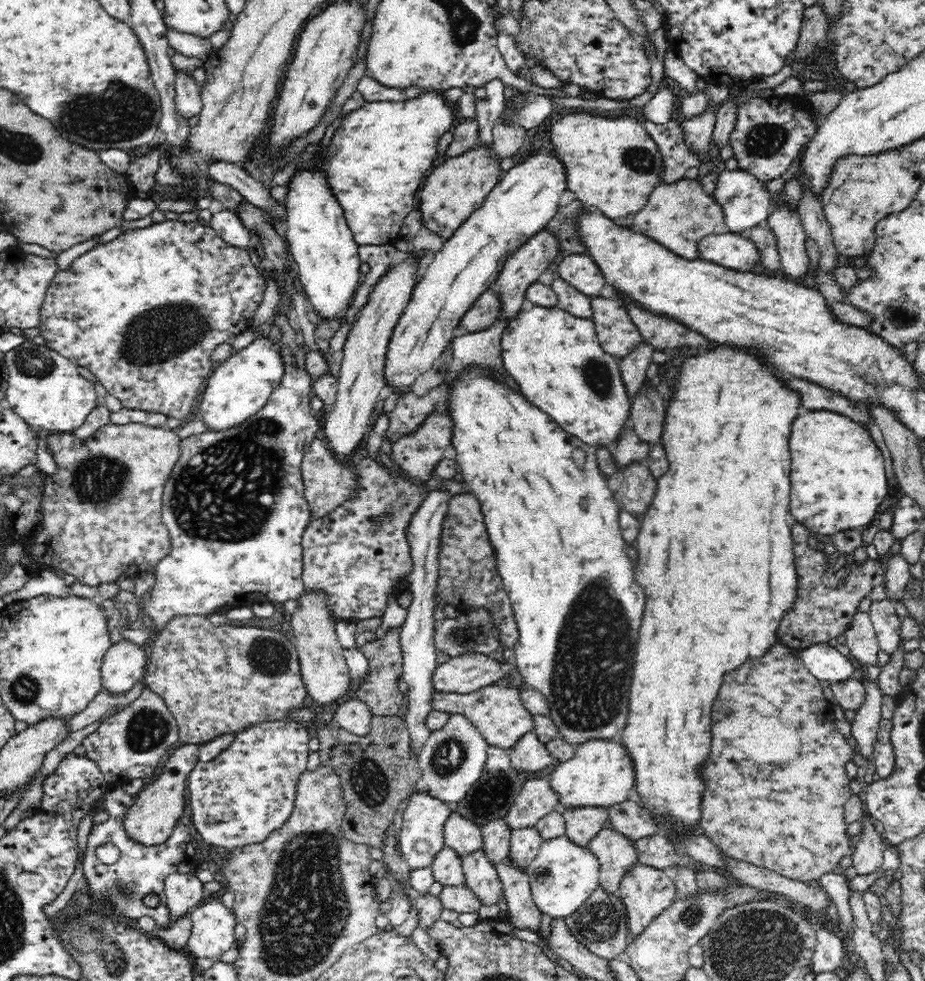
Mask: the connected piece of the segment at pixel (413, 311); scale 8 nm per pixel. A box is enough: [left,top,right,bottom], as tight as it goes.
[383,148,566,390]

